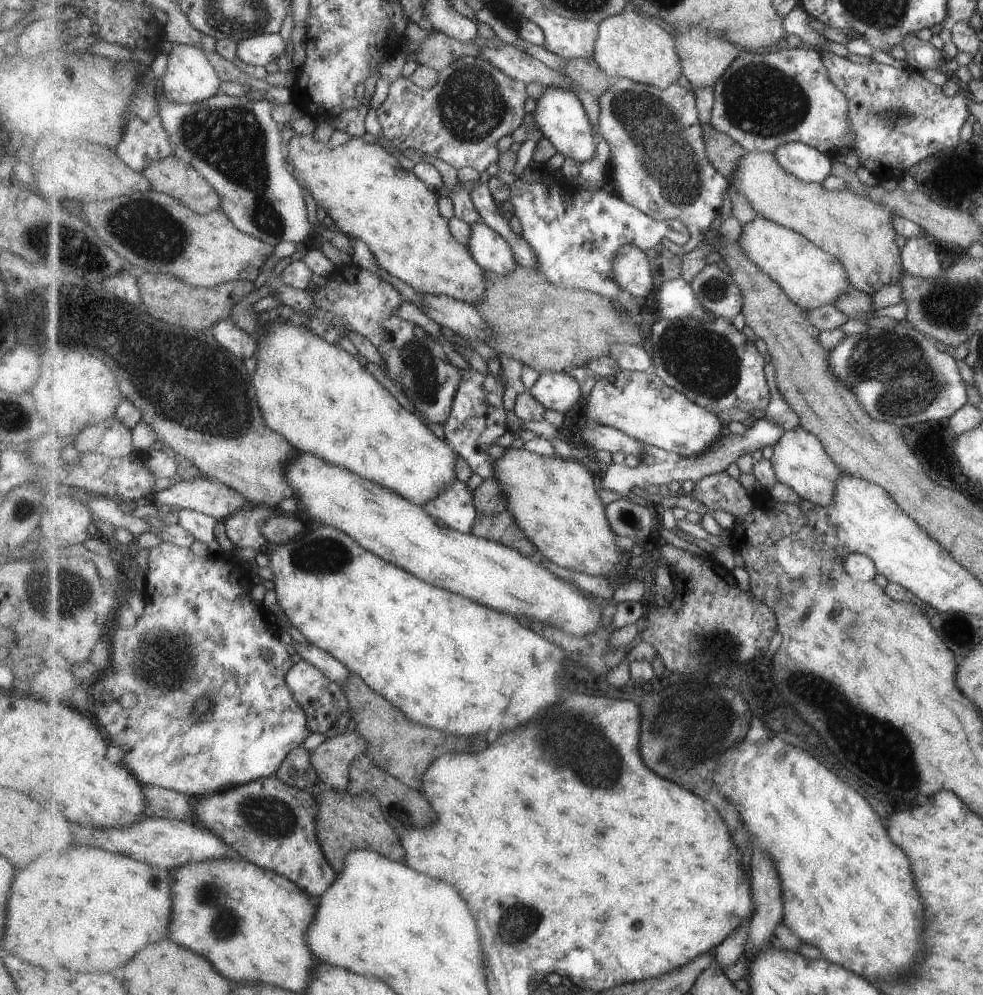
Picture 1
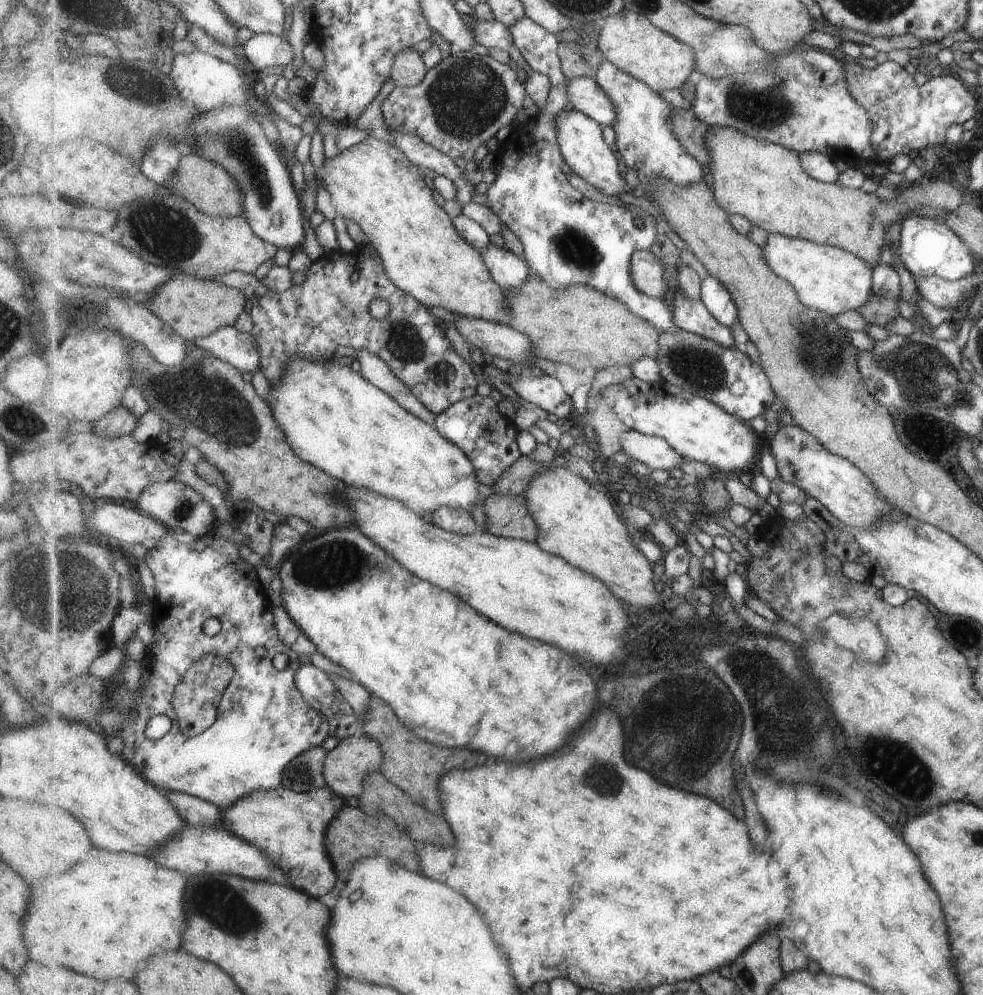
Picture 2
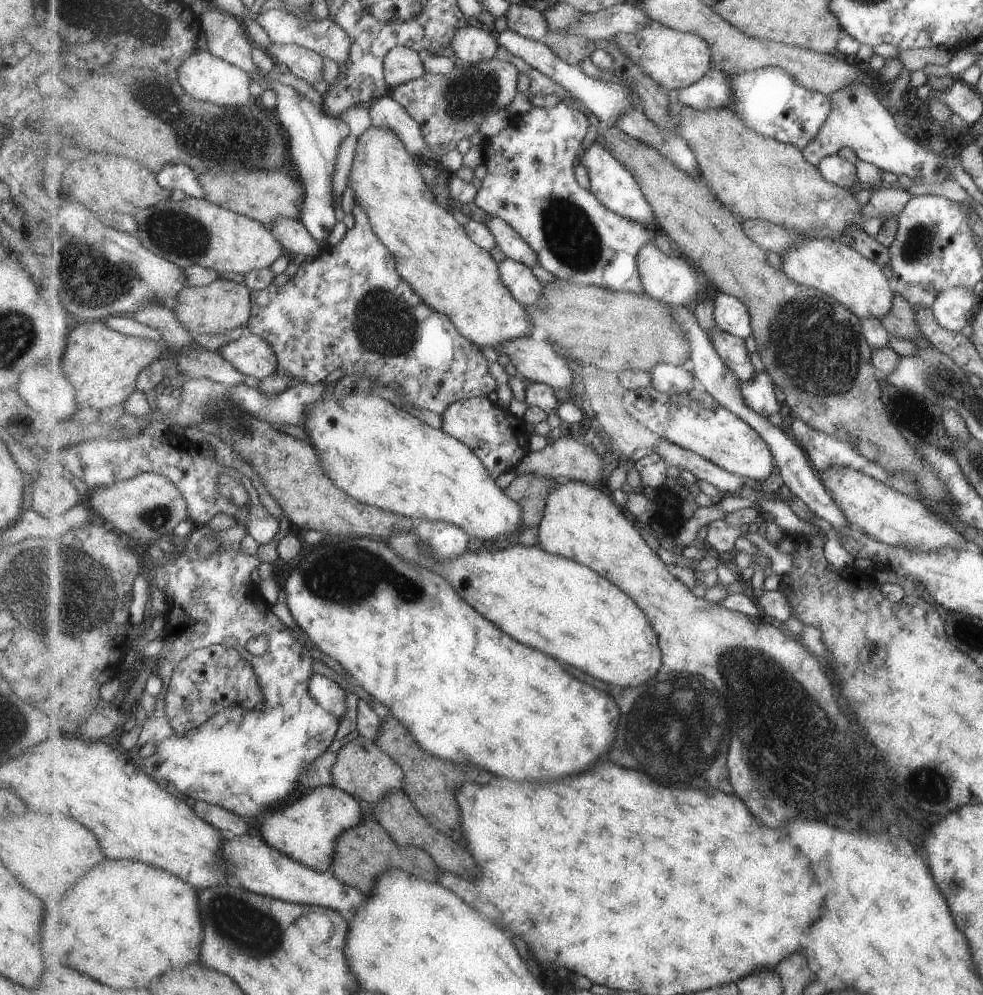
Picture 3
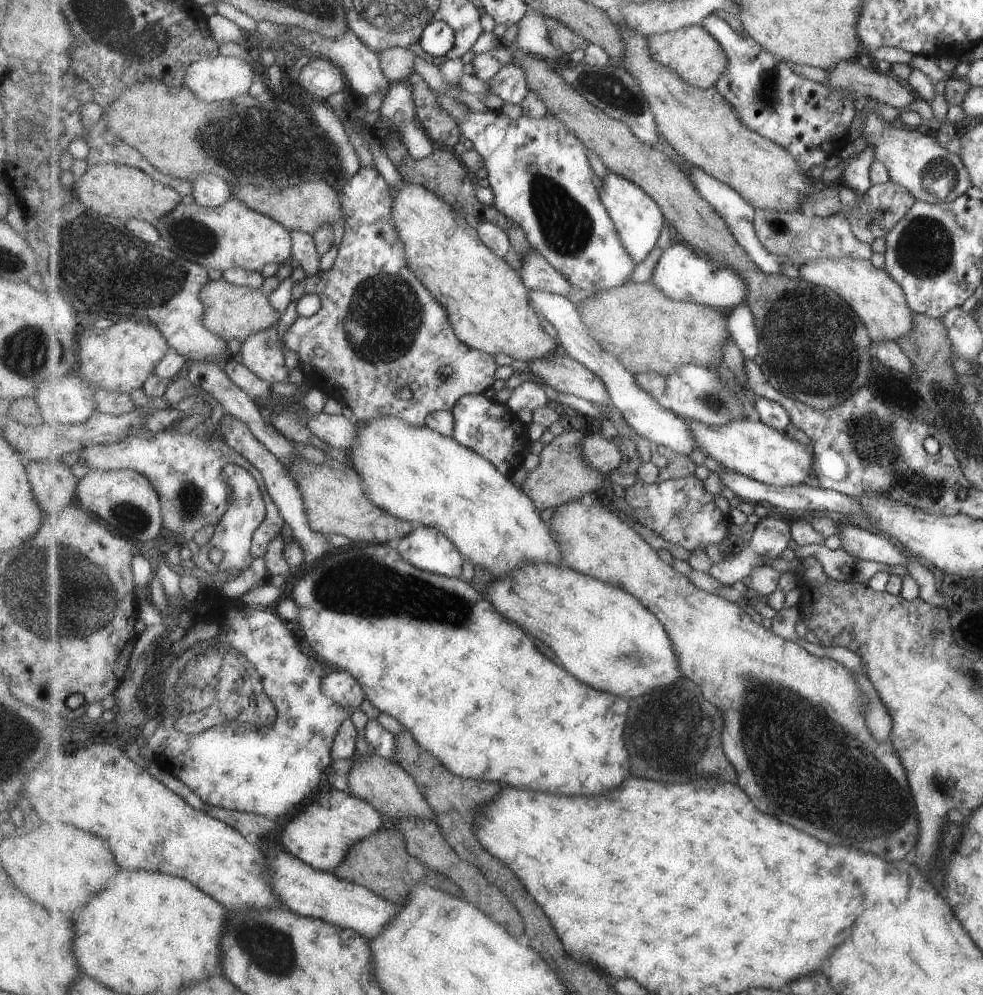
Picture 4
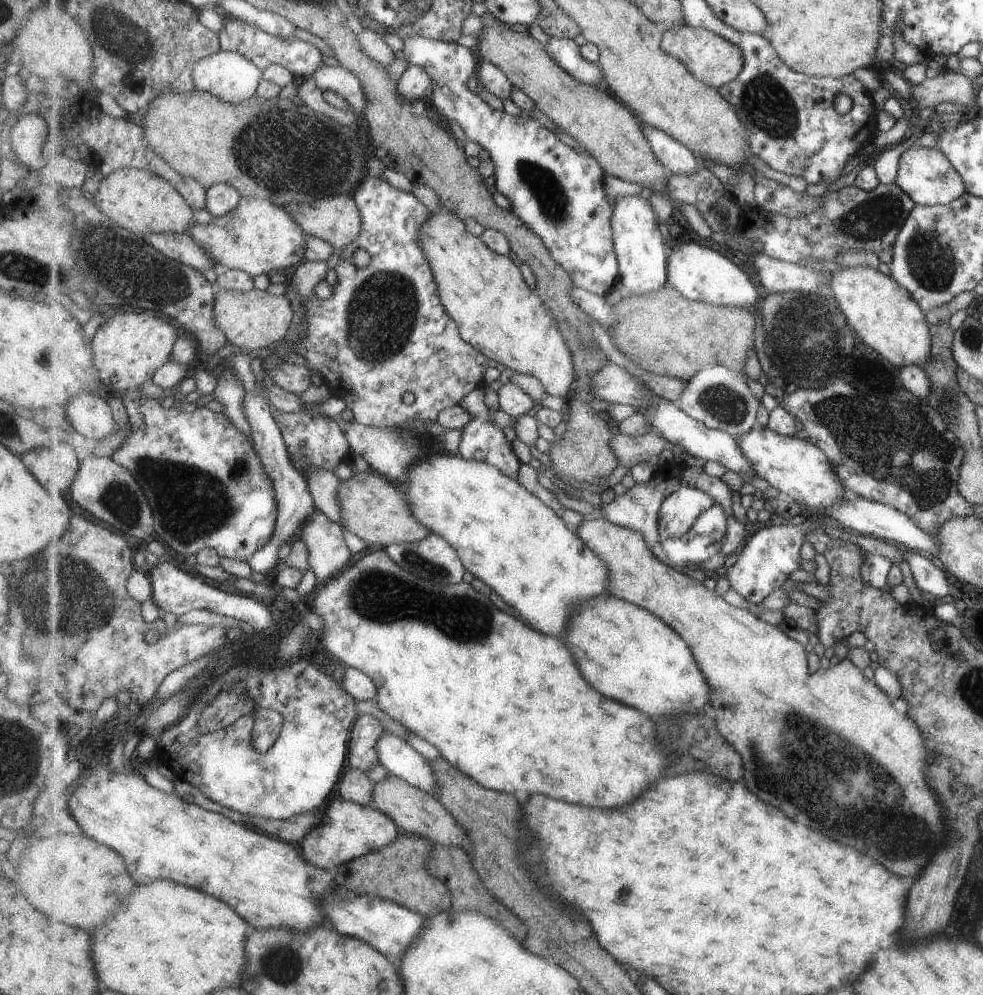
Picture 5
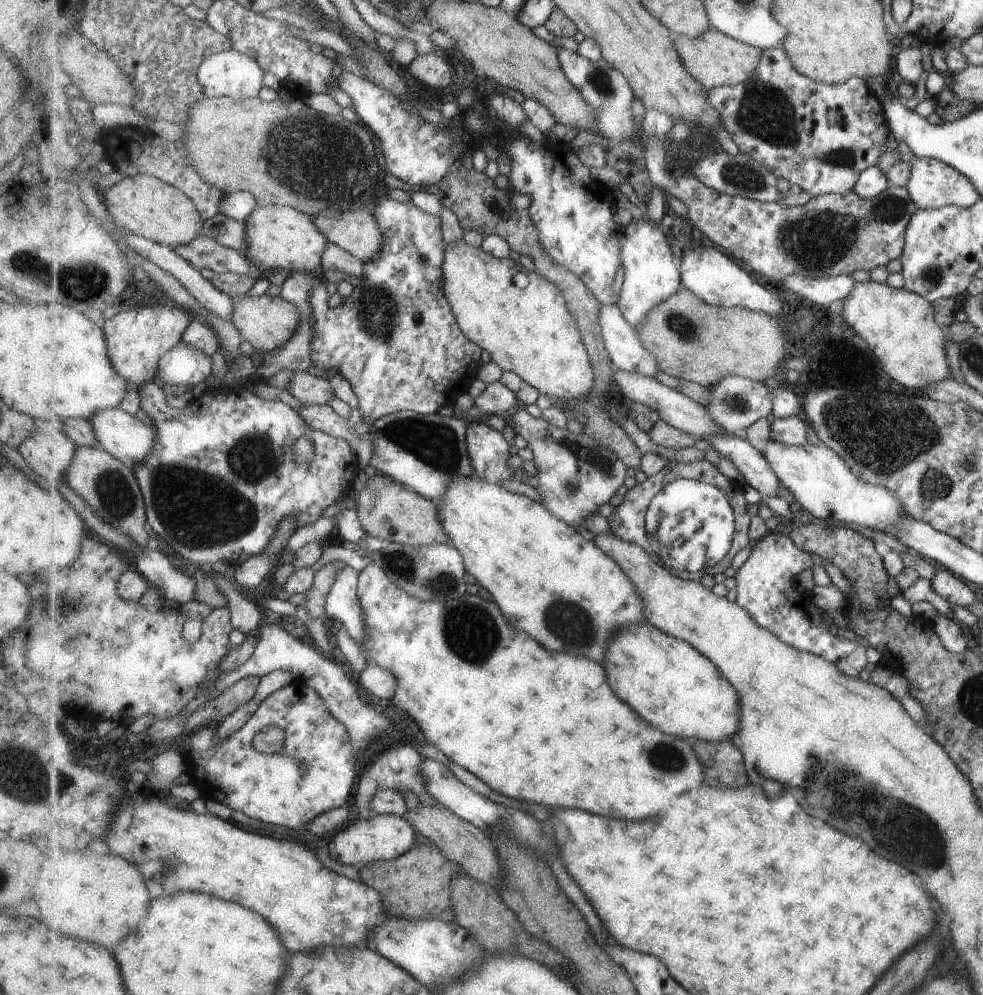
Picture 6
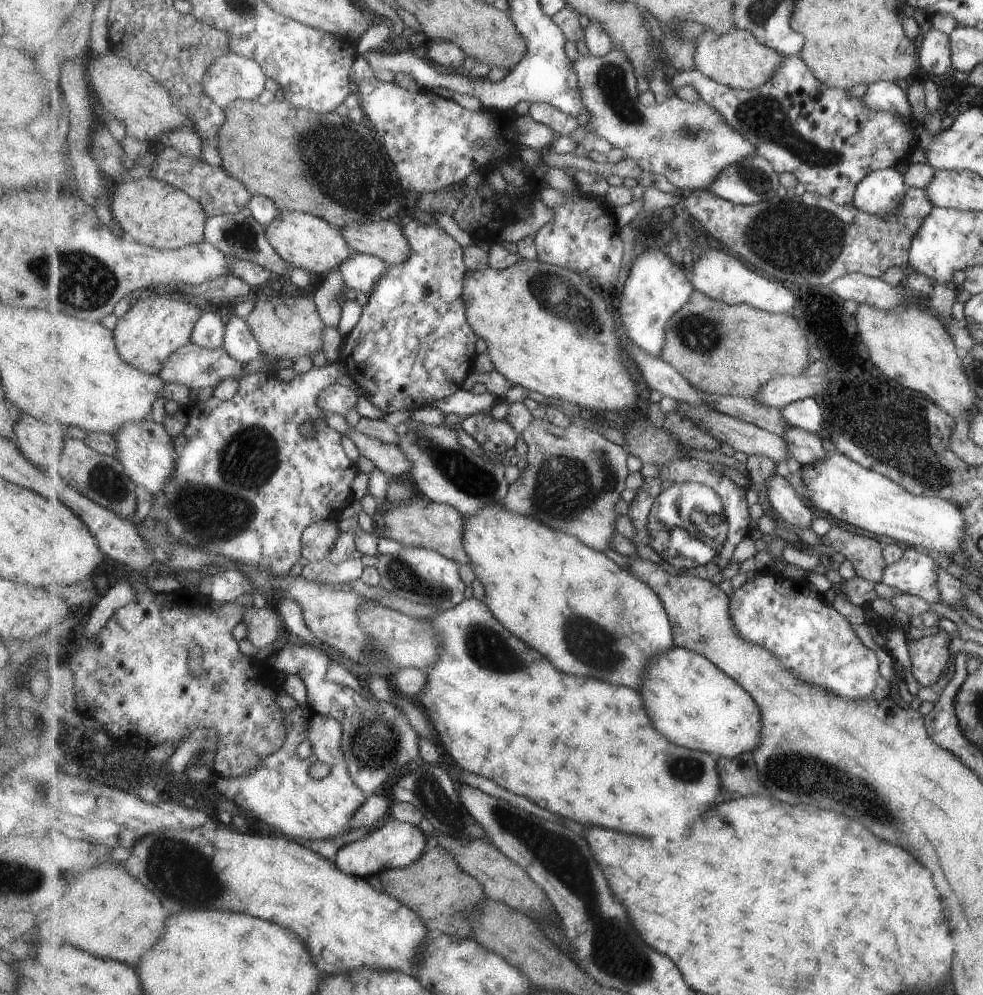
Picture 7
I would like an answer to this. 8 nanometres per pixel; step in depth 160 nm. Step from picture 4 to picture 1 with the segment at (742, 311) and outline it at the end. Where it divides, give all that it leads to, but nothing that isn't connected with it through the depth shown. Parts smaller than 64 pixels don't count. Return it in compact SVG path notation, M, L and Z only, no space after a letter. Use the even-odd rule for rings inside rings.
M709 263L691 282L701 304L715 317L733 319L742 314L744 296L734 276Z

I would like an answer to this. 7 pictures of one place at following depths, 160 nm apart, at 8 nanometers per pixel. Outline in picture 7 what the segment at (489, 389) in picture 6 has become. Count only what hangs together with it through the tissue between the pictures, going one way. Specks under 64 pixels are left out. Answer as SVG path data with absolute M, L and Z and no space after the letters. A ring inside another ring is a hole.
M458 390L455 394L431 402L431 408L437 408L447 413L465 415L477 414L477 412L491 412L493 406L502 402L502 398L493 392L485 391L482 394L471 394L465 390Z

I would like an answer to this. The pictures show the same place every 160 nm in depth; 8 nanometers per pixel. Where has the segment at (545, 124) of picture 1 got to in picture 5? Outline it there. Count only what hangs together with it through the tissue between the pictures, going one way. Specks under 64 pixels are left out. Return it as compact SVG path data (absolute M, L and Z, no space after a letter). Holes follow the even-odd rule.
M646 193L626 196L615 202L612 216L614 245L620 262L619 282L627 295L640 295L660 289L668 282L670 246L659 230L656 210L647 200Z

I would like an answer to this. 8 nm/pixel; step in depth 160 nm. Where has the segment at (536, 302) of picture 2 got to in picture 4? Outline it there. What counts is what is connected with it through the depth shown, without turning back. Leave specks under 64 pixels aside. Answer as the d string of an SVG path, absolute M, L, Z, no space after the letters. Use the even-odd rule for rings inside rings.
M651 280L646 283L639 284L627 284L624 286L615 287L613 289L602 291L601 293L597 293L591 297L588 297L583 302L578 304L579 310L581 310L581 316L583 316L583 322L589 326L589 332L593 334L599 340L599 344L607 350L607 352L611 352L615 358L619 358L627 368L629 368L629 372L636 373L647 373L653 372L656 374L664 375L668 377L669 374L673 374L677 368L682 365L697 364L698 366L709 366L716 367L717 364L721 364L721 362L725 361L725 342L729 342L729 340L734 340L733 336L731 336L731 332L729 332L729 312L726 312L723 309L712 308L711 306L704 306L703 304L698 303L689 303L681 300L676 300L673 298L669 298L665 292L659 286L656 286Z

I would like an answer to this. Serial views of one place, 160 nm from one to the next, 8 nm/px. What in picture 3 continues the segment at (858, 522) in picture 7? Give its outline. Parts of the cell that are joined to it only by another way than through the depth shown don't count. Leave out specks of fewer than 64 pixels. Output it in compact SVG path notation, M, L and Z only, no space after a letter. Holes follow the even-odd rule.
M653 385L634 391L623 390L623 407L632 418L667 441L692 450L752 483L769 478L777 466L775 455L761 433L699 387L677 394L662 393Z

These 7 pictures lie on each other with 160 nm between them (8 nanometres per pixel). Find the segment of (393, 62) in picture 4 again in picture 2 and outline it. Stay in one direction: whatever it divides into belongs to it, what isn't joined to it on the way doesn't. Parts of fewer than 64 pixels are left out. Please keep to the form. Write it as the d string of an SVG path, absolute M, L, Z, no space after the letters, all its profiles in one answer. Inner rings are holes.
M403 51L396 56L391 78L397 87L416 87L428 73L427 65L419 51Z

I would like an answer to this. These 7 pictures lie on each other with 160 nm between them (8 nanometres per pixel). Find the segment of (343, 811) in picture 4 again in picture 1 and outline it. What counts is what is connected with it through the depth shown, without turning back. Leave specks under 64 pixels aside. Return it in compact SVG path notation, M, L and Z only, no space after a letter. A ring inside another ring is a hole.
M271 776L252 780L244 785L235 785L226 791L193 798L196 798L192 806L195 818L221 836L239 856L255 862L261 868L285 875L315 900L337 880L337 872L328 861L317 836L316 820L320 805L315 798L315 791L291 786L277 776Z

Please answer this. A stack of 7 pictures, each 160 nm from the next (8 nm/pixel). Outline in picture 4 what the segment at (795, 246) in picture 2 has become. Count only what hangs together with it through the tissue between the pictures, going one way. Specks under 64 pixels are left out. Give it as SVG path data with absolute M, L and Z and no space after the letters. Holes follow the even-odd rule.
M819 258L807 261L799 271L802 279L829 288L841 296L864 324L873 344L893 342L913 332L914 316L909 311L903 288L887 272L874 268L870 260Z

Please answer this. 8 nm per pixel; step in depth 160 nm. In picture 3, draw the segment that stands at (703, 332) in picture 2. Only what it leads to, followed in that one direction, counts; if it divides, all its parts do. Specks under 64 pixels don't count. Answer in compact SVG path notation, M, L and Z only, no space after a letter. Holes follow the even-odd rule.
M718 328L708 334L714 349L725 361L725 364L740 378L741 382L750 381L757 376L755 366L751 362L751 353L745 346L745 340L731 335Z

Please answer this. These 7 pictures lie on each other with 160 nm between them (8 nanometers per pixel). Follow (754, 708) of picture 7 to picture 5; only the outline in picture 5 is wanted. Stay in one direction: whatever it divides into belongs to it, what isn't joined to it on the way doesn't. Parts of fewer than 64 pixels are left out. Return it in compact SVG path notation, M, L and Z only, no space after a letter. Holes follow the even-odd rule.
M609 594L605 598L591 598L589 602L583 602L581 606L577 606L577 610L573 610L573 622L569 626L569 634L565 634L563 640L569 646L569 650L573 650L575 658L577 658L577 664L579 664L579 658L581 658L581 672L587 676L587 680L593 684L593 688L597 684L597 690L601 690L601 694L605 694L605 696L617 698L619 702L635 706L635 708L639 708L639 710L643 710L645 714L651 714L651 716L669 716L675 713L702 713L703 711L712 710L712 707L709 706L709 684L703 678L699 663L696 662L695 655L692 653L692 648L688 645L688 642L685 642L685 639L673 627L665 623L662 618L642 606L619 599L613 594Z

